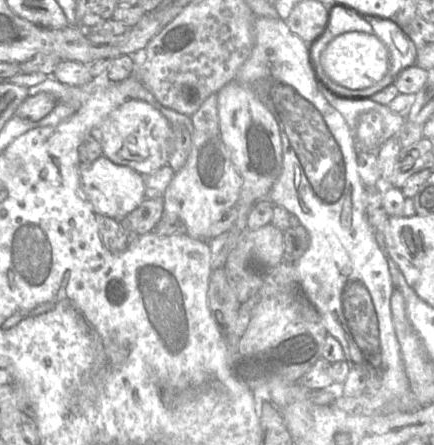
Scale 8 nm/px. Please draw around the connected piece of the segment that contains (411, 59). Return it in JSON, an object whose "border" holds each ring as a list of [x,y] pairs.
{"border":[[[362,16],[362,18],[372,26],[375,35],[384,43],[389,58],[389,69],[381,81],[369,88],[348,92],[352,96],[370,97],[393,84],[403,69],[415,65],[418,49],[396,23],[376,20],[369,16]]]}

